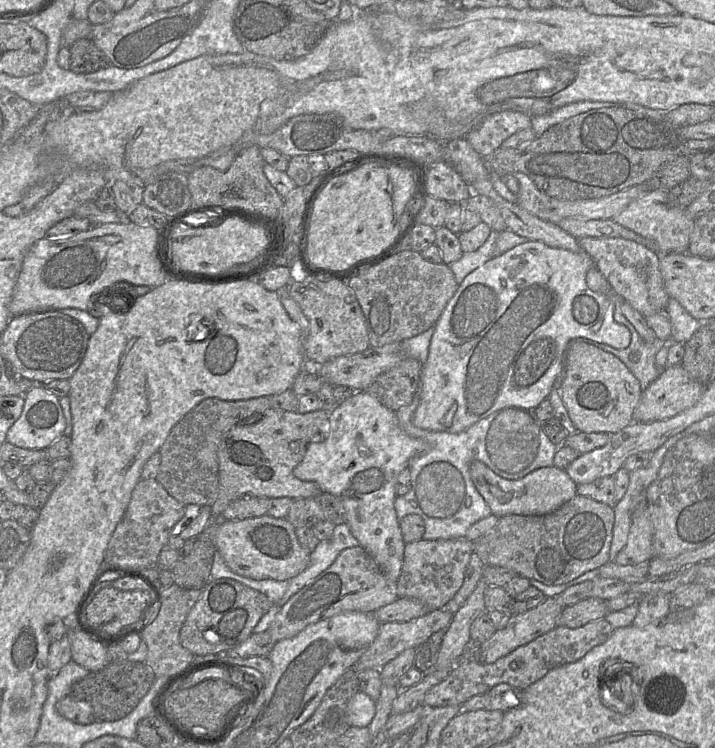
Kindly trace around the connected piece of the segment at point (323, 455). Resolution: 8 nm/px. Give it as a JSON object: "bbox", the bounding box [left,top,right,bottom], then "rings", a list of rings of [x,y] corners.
{"bbox":[293,390,426,585],"rings":[[[363,390],[355,392],[329,412],[328,431],[325,431],[321,439],[312,441],[308,445],[302,461],[293,469],[296,478],[315,482],[322,492],[333,494],[340,499],[352,535],[376,561],[392,585],[396,585],[399,579],[406,544],[394,508],[397,480],[409,461],[425,451],[426,444],[421,439],[413,438],[402,430],[396,412],[388,409],[375,396]]]}

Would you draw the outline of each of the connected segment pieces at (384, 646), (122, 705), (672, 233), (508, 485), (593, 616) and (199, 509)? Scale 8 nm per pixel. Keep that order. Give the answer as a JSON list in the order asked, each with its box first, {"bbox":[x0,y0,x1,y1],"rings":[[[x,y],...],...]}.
[{"bbox":[352,609,453,672],"rings":[[[435,609],[408,622],[390,622],[380,624],[379,631],[370,647],[362,654],[352,669],[360,672],[366,669],[380,671],[389,661],[408,648],[417,648],[437,631],[445,631],[453,614],[447,609]]]},{"bbox":[68,662,156,721],"rings":[[[110,662],[101,670],[90,672],[85,678],[75,681],[68,696],[89,703],[96,721],[117,721],[133,711],[148,693],[156,678],[145,662]]]},{"bbox":[612,189,695,253],"rings":[[[662,189],[649,191],[632,201],[612,220],[644,238],[655,241],[663,253],[686,253],[695,221],[686,215],[685,209],[669,206],[668,191]]]},{"bbox":[470,460,577,516],"rings":[[[474,460],[470,464],[471,479],[494,516],[542,516],[549,514],[577,495],[577,484],[565,470],[555,466],[539,468],[519,480],[508,480],[494,473],[484,463]]]},{"bbox":[557,597,609,628],"rings":[[[587,597],[563,609],[557,619],[557,626],[578,628],[591,621],[603,619],[609,612],[608,600]]]},{"bbox":[168,505,211,550],"rings":[[[185,505],[183,517],[171,530],[168,546],[179,550],[185,541],[192,537],[199,536],[209,524],[211,507],[208,505]]]}]

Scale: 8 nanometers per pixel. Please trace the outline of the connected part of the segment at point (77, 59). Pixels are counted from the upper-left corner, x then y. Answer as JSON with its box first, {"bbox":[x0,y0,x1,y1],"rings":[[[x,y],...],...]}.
{"bbox":[70,38,108,73],"rings":[[[81,38],[70,47],[70,70],[75,73],[92,73],[108,67],[107,56],[90,38]]]}

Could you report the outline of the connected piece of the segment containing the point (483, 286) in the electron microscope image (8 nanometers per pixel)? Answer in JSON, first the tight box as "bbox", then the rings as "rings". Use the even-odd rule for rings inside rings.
{"bbox":[412,241,631,433],"rings":[[[525,241],[502,255],[492,257],[480,267],[469,273],[459,284],[434,326],[428,358],[423,365],[420,378],[420,403],[415,410],[412,423],[429,431],[459,433],[467,430],[476,422],[490,414],[508,407],[534,410],[542,401],[548,399],[557,376],[564,368],[564,358],[568,346],[575,339],[583,338],[609,345],[616,349],[625,349],[631,343],[631,333],[623,324],[614,320],[615,305],[610,296],[592,291],[586,283],[586,274],[594,266],[594,261],[585,251],[572,252],[565,249],[549,247],[543,242]]]}

